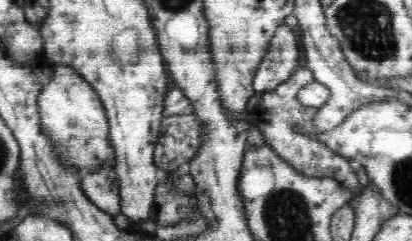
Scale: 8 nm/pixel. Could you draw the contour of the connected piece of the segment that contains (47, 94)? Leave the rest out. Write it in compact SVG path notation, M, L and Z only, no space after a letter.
M59 61L50 63L47 82L37 91L36 107L40 129L51 155L61 168L79 178L79 182L83 176L114 170L117 151L111 141L106 105L99 93L75 67Z

